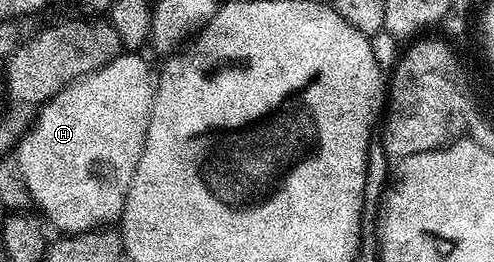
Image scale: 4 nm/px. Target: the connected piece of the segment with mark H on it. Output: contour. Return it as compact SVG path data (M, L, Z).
M123 52L118 58L114 58L109 64L105 64L99 70L86 74L84 78L77 78L70 86L67 86L57 96L53 96L39 111L34 122L31 123L26 134L17 143L17 157L21 176L25 176L25 184L29 184L31 201L36 207L43 209L42 217L48 223L52 222L57 229L63 230L68 235L86 234L98 231L100 228L107 228L110 222L118 223L123 217L123 205L129 192L129 184L133 184L133 172L137 172L137 160L141 160L141 152L145 148L145 136L149 128L149 116L155 99L155 87L157 85L157 74L149 63L143 59L144 55L139 52Z

